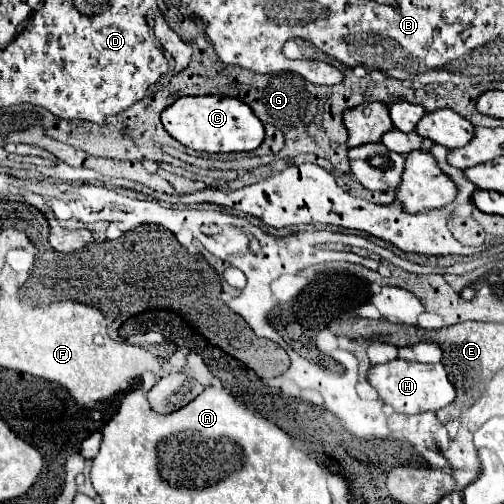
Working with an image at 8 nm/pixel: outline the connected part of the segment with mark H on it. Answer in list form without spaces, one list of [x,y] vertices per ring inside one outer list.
[[[396,358],[386,364],[370,368],[368,382],[378,390],[384,404],[392,406],[400,414],[436,412],[440,408],[446,408],[456,396],[442,364],[418,364],[418,362],[406,362]]]

